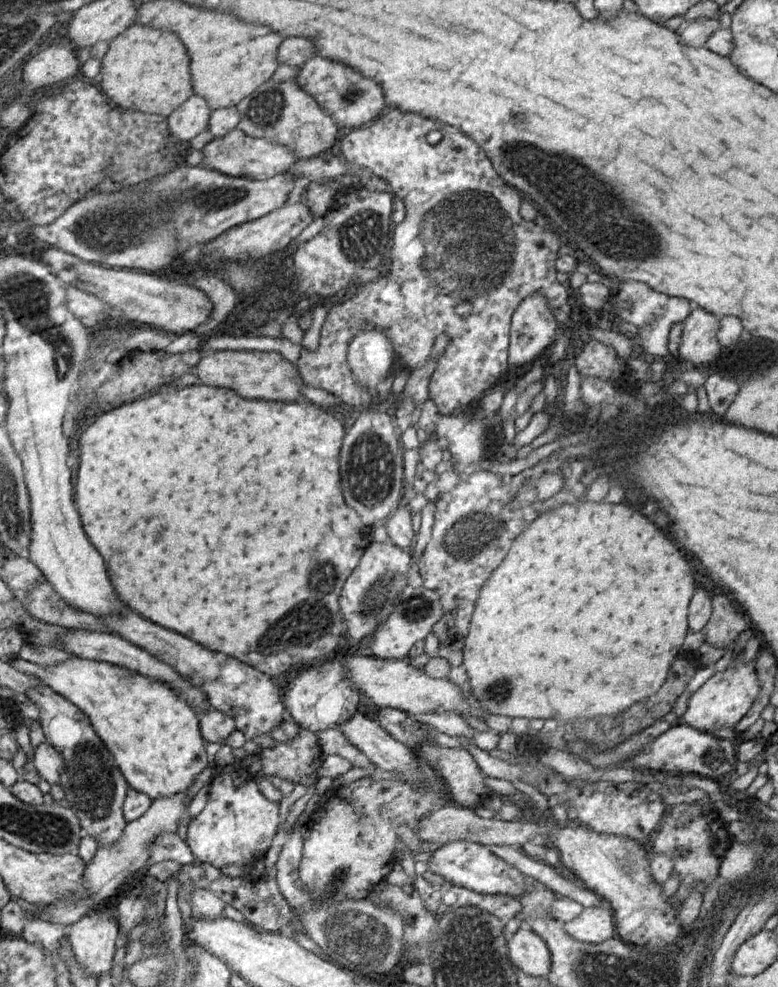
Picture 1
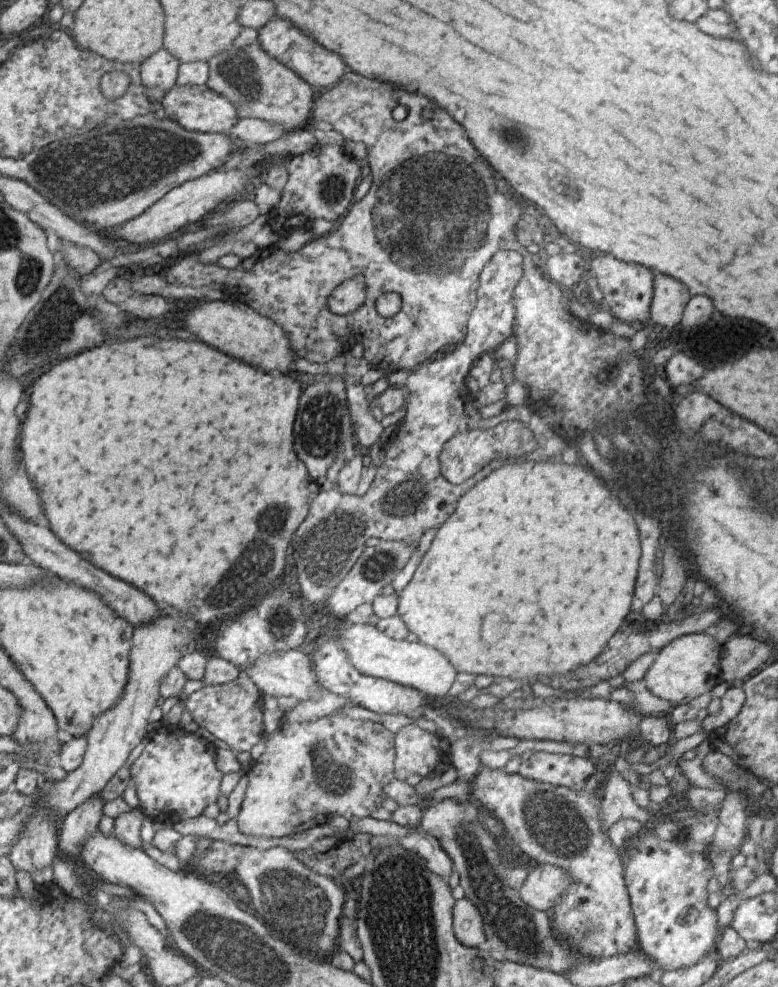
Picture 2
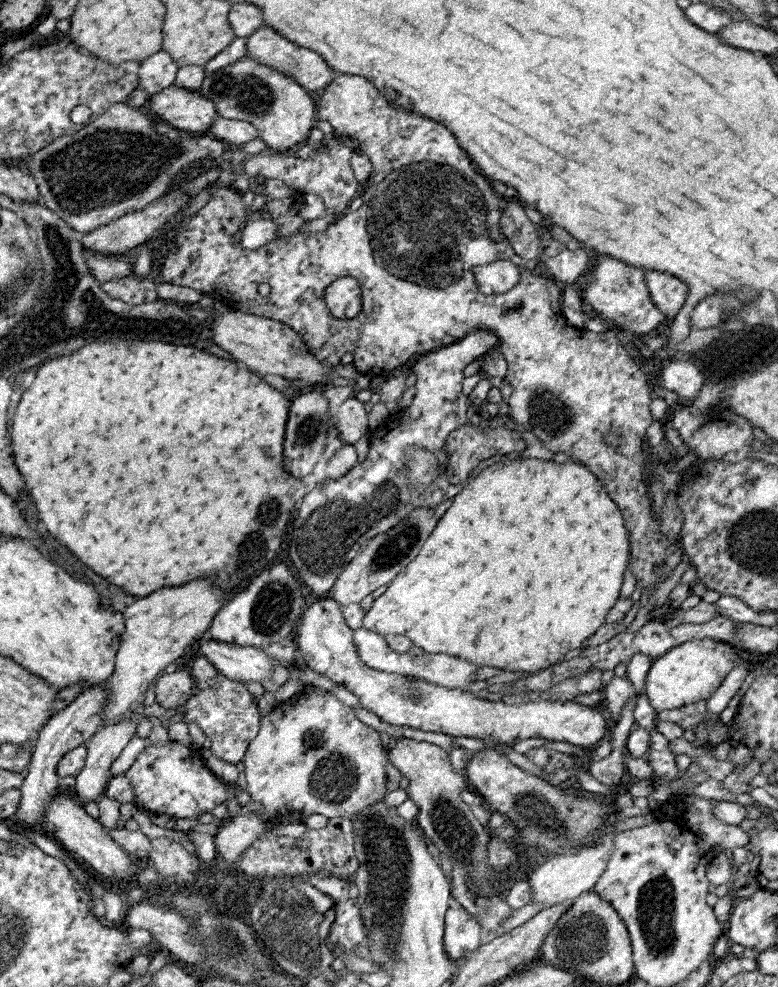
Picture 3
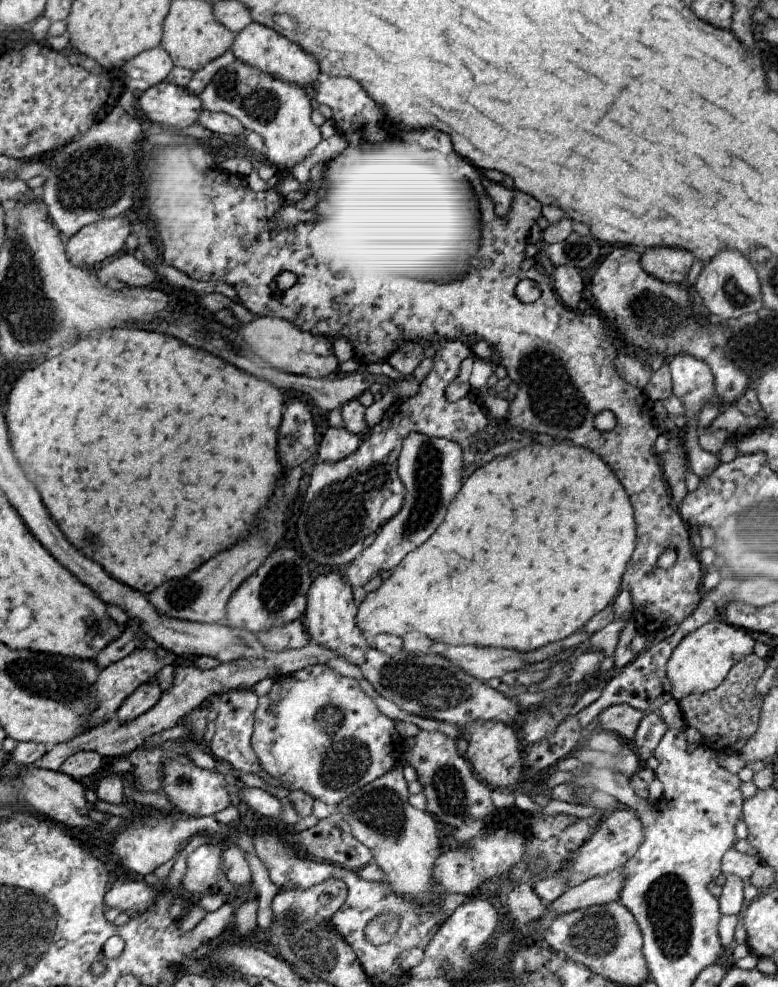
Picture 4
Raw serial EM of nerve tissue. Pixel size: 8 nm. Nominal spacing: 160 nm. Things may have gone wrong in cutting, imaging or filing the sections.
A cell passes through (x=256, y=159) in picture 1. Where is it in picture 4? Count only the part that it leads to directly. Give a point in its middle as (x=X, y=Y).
(x=165, y=104)

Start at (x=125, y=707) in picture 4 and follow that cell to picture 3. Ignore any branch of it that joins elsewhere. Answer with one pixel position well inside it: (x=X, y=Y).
(x=110, y=742)

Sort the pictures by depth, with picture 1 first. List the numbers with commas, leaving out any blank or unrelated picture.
1, 2, 3, 4

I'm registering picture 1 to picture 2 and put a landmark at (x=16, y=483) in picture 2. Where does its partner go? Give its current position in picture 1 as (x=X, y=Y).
(x=63, y=540)

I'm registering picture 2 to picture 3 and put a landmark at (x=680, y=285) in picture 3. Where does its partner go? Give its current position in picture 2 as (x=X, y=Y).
(x=682, y=277)

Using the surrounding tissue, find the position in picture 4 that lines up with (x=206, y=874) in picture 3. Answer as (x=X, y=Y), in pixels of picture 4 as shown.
(x=216, y=871)

